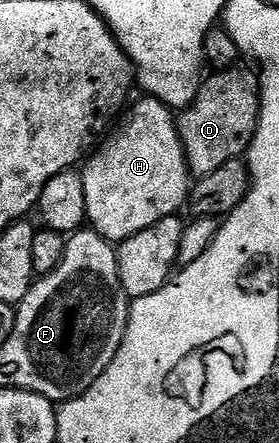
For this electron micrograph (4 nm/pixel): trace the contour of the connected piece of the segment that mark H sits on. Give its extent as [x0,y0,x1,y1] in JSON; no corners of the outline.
[82,98,190,242]

